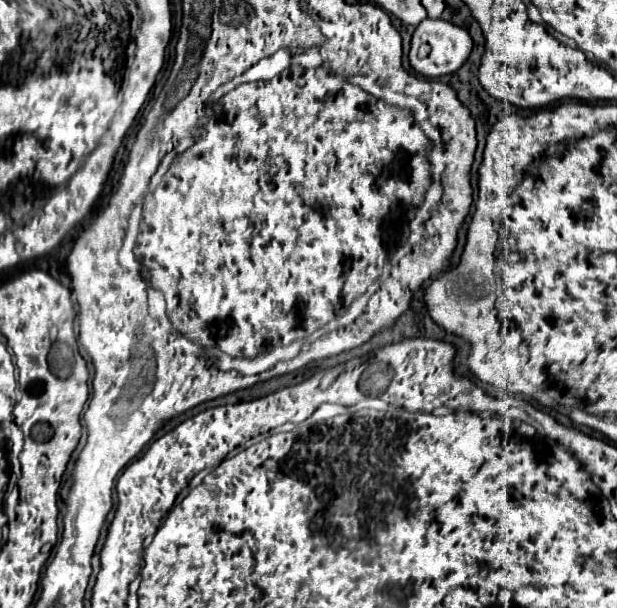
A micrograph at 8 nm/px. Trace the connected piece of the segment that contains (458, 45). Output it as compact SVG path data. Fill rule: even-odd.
M427 17L413 33L411 49L409 49L409 65L423 77L449 75L449 73L455 73L467 61L471 49L473 49L473 41L471 41L469 33L463 27L457 27L457 25L453 25L449 21L443 21L443 19L429 19ZM421 43L427 43L431 47L429 55L423 57L423 59L417 55Z

